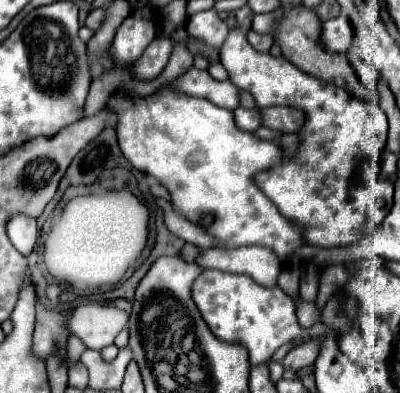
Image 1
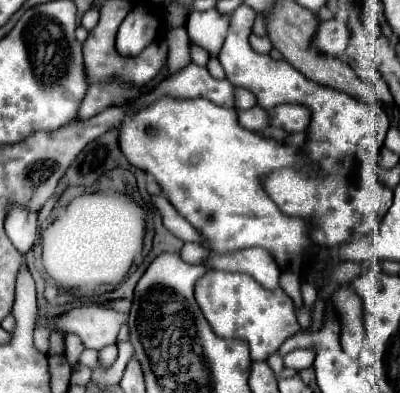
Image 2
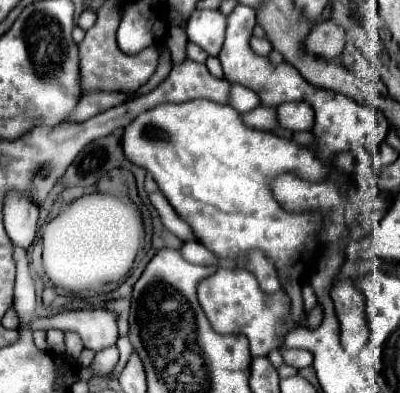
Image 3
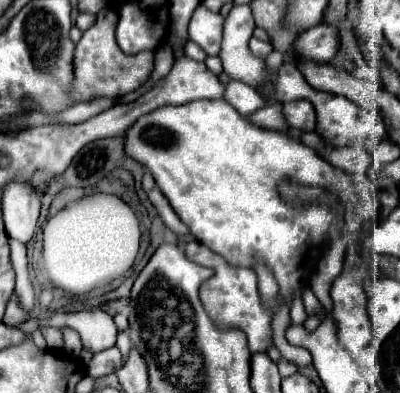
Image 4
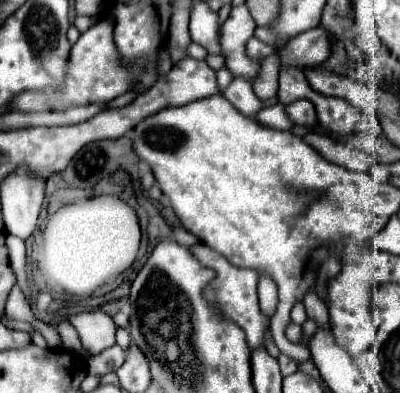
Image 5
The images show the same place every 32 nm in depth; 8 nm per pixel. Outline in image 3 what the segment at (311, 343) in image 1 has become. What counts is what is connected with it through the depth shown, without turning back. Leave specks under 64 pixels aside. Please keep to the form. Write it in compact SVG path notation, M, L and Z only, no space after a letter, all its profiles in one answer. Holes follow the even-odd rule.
M283 342L278 346L283 360L286 364L294 366L296 369L302 369L312 365L313 356L311 352L304 349L287 349Z

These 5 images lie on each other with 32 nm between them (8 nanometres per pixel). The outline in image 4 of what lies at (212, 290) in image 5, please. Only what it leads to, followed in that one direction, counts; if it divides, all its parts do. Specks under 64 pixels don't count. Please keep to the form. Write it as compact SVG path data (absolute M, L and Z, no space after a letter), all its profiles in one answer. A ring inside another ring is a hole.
M190 242L186 246L186 254L190 260L196 260L198 264L216 270L216 274L208 282L204 282L200 288L200 298L202 298L208 314L212 316L212 320L224 328L228 328L228 326L236 328L238 326L248 336L250 352L264 352L272 344L270 324L272 324L274 310L268 312L260 304L256 272L252 268L238 268L238 266L226 264L226 260L222 256L216 256L216 252L212 252L210 248L204 248L204 244L200 244L200 242Z

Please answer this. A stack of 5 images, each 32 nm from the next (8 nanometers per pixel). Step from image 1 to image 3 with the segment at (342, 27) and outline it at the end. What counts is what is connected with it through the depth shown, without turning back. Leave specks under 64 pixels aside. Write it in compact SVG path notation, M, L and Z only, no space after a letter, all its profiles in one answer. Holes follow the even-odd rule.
M318 22L312 26L312 32L308 32L304 40L304 48L318 56L318 58L328 58L334 60L336 56L342 54L344 48L344 30L336 22Z

